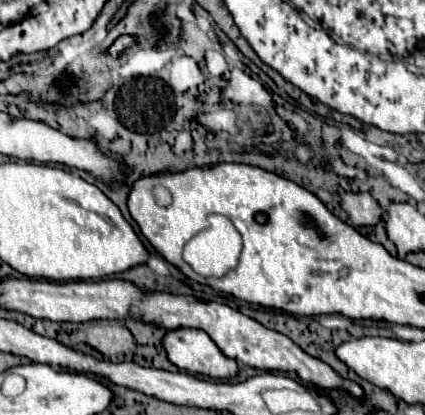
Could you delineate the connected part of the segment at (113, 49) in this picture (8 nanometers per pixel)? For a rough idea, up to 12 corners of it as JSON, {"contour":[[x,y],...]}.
{"contour":[[120,35],[106,53],[122,55],[136,45],[136,37]]}

